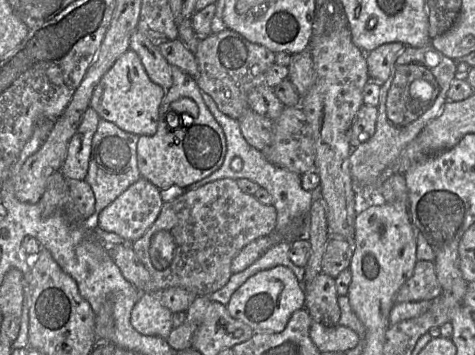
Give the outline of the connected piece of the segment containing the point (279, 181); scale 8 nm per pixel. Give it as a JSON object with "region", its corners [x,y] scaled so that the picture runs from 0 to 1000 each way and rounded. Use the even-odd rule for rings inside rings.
{"region":[[[423,259],[425,276],[455,335],[476,389],[476,437],[465,470],[448,485],[444,493],[415,510],[392,530],[392,538],[415,532],[436,515],[469,504],[484,501],[493,507],[522,504],[541,515],[552,530],[560,532],[575,558],[575,580],[583,597],[583,625],[579,651],[583,656],[602,656],[611,645],[611,637],[621,628],[640,631],[638,659],[632,673],[651,673],[651,639],[653,639],[653,586],[659,566],[659,546],[655,538],[644,538],[634,521],[634,496],[617,487],[604,476],[579,468],[564,456],[549,425],[537,420],[520,403],[509,380],[503,341],[491,335],[476,321],[467,318],[448,276],[432,259]],[[503,442],[512,451],[512,473],[505,482],[491,482],[486,473],[486,456],[493,445]]]}

